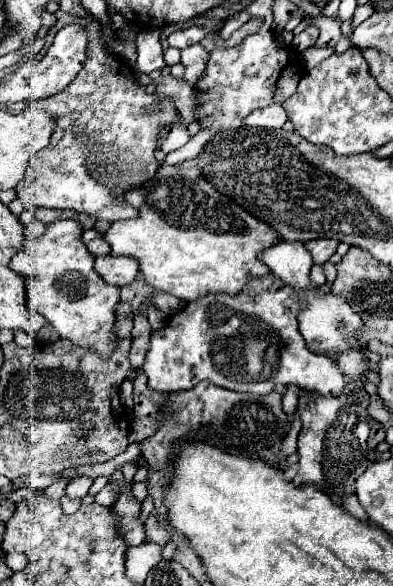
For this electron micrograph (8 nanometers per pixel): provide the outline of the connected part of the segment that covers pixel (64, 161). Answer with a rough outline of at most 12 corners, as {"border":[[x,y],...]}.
{"border":[[107,55],[43,107],[57,119],[16,193],[24,207],[133,219],[123,195],[157,173],[161,111]]}

